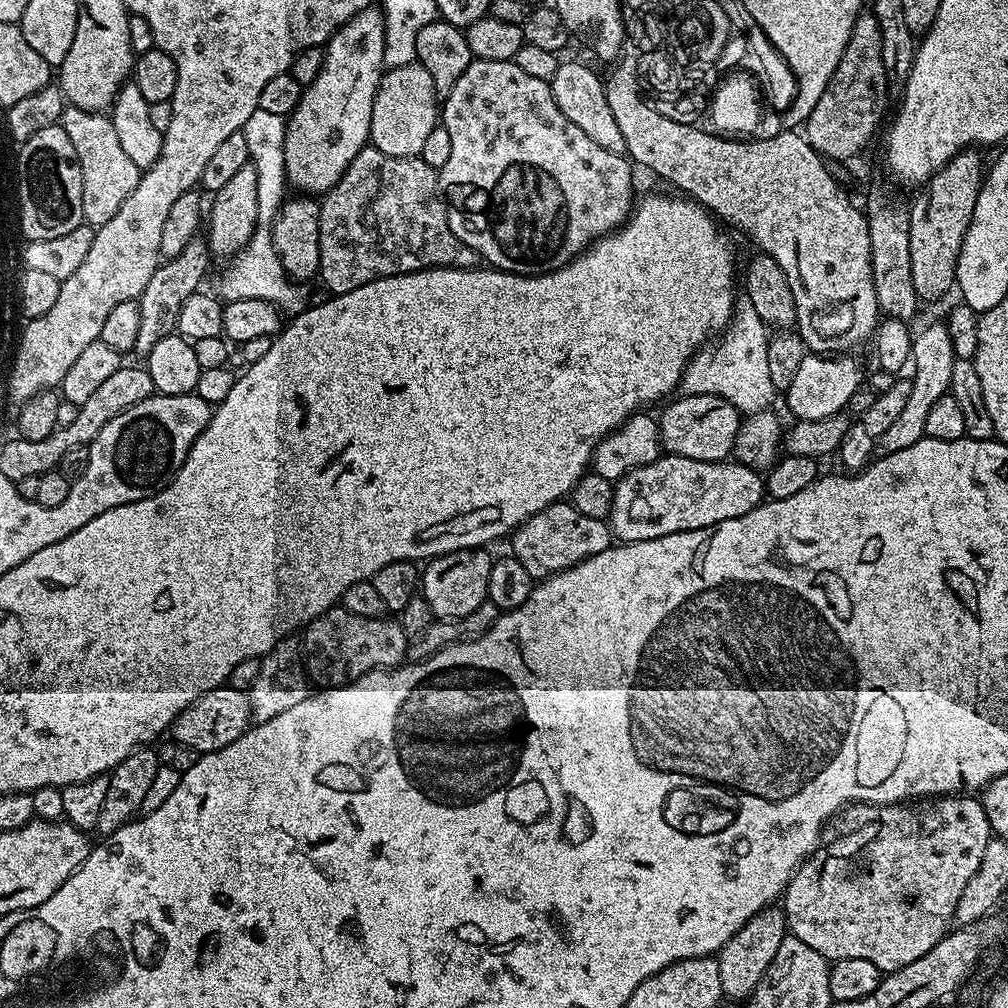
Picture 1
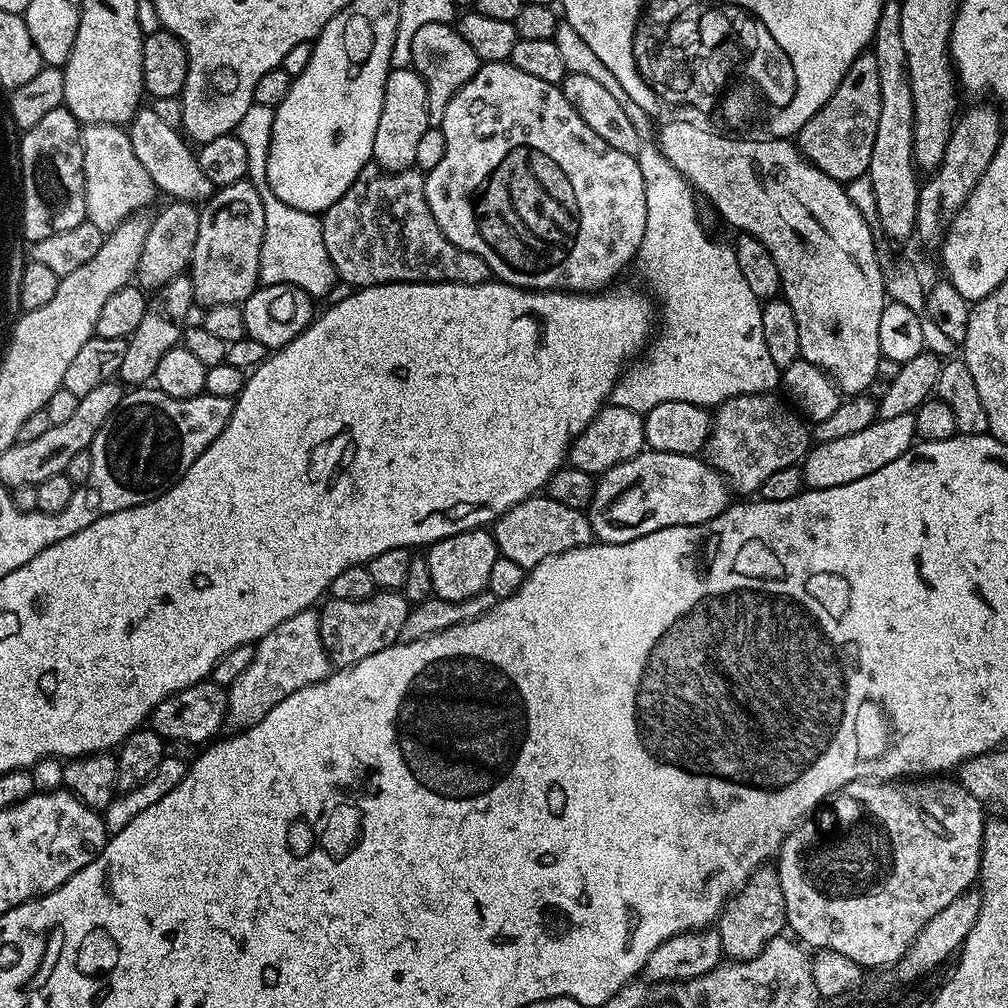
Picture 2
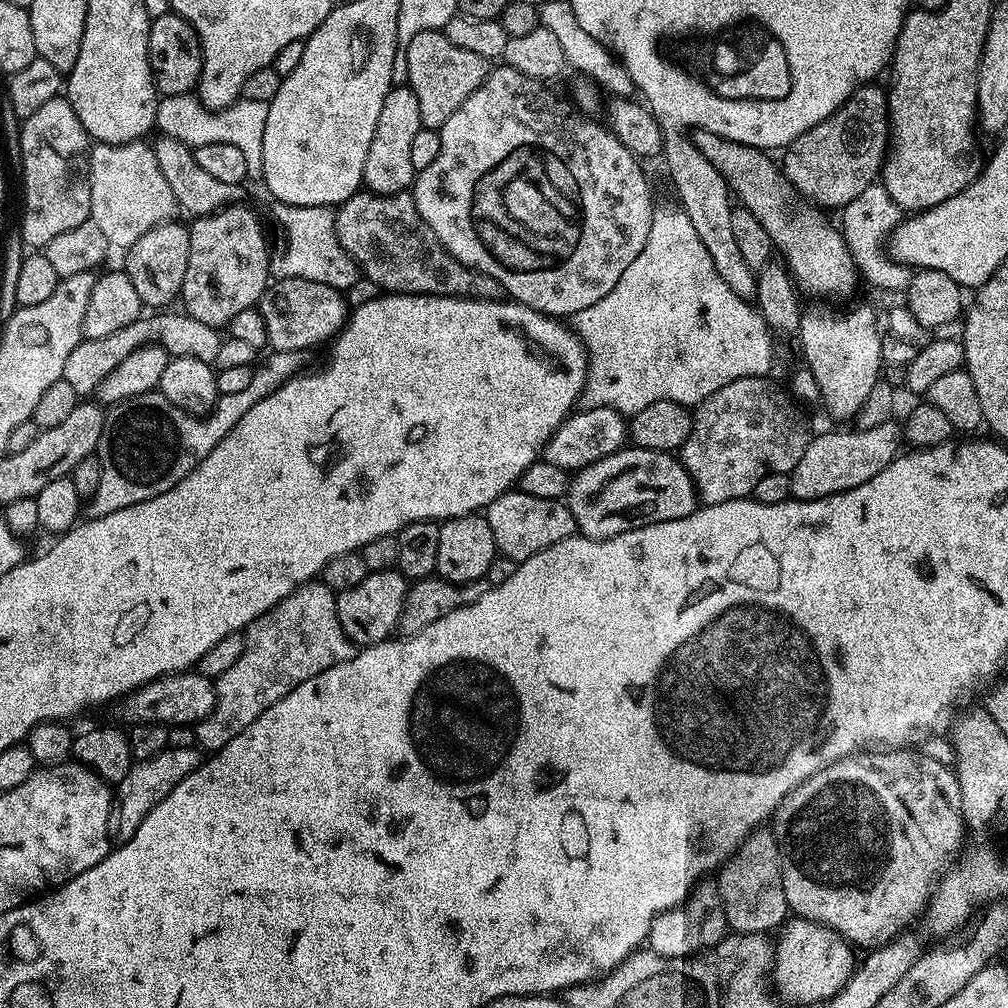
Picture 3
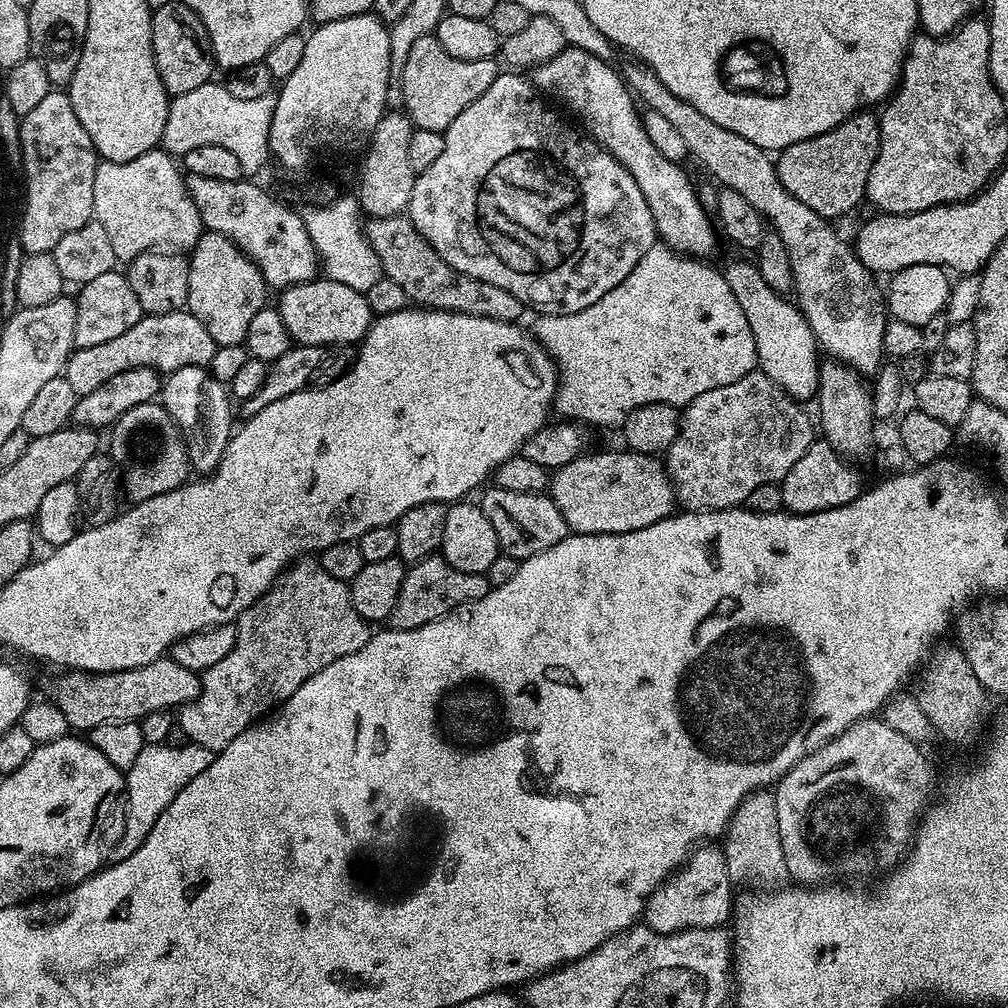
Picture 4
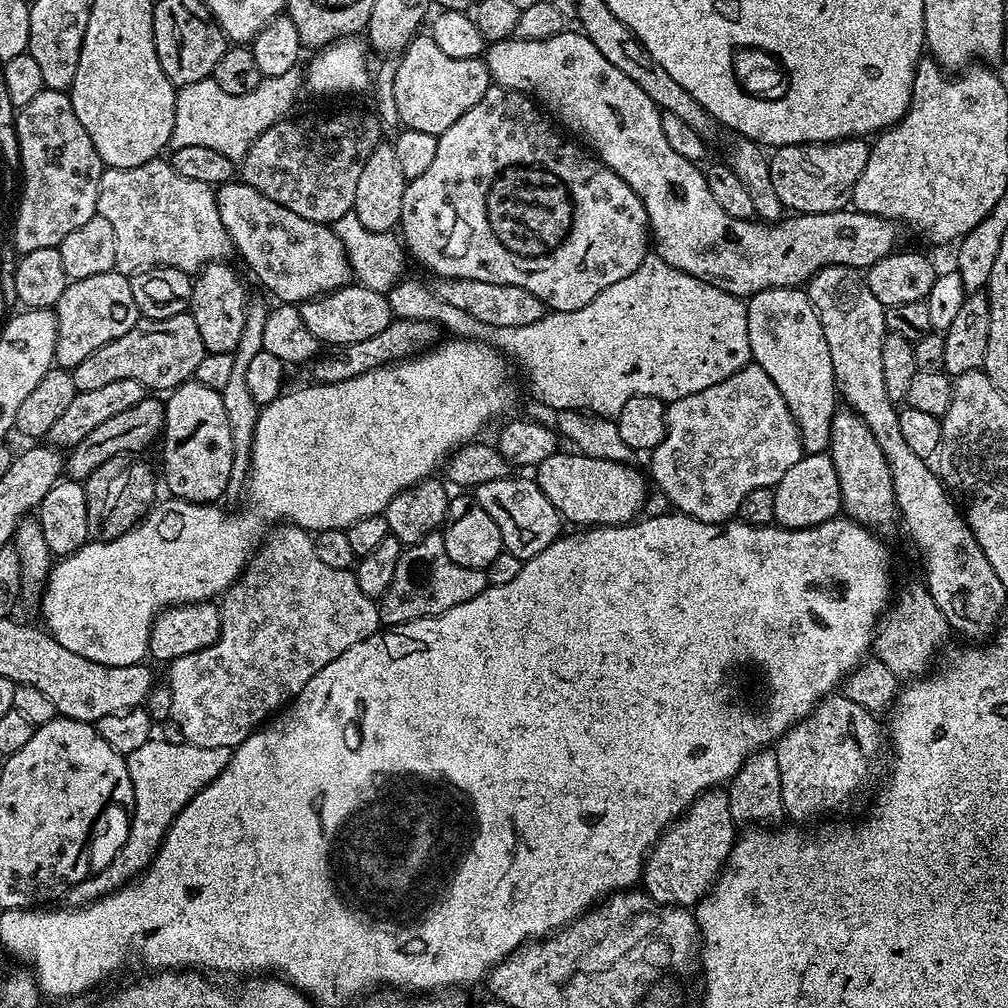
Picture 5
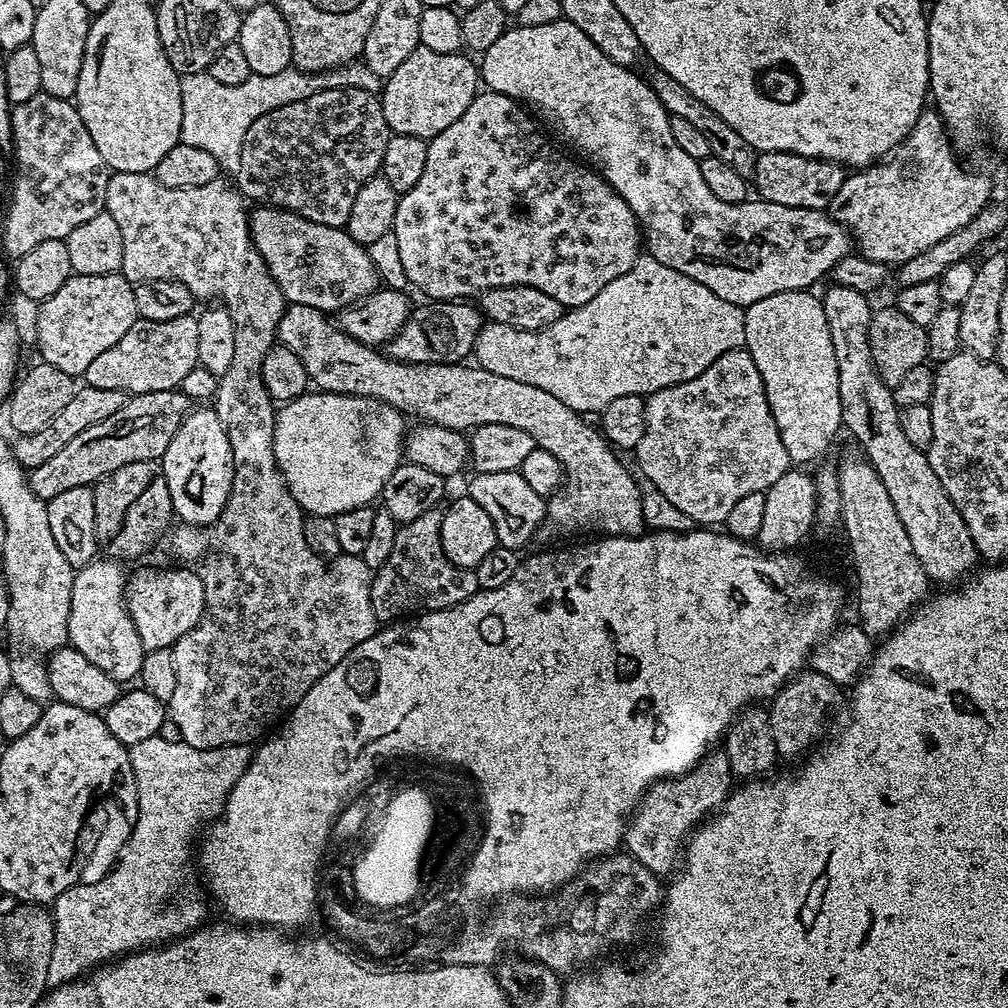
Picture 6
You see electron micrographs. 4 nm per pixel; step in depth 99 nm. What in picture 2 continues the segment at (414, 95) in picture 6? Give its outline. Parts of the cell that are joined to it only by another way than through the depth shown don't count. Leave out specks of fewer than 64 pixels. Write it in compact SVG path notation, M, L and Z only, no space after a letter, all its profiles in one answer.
M426 22L415 32L412 39L412 62L411 67L416 69L417 74L426 82L426 98L428 99L428 123L439 126L446 114L446 106L450 106L450 98L474 78L474 74L480 69L482 61L474 49L462 38L459 27L451 23Z

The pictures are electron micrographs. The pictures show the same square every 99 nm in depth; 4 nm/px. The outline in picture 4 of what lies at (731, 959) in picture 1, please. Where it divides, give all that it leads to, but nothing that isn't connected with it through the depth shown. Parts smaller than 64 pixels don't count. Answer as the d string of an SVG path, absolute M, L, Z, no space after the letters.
M771 791L751 792L737 806L722 837L722 851L728 867L728 879L733 885L772 884L780 875L785 875L776 798Z

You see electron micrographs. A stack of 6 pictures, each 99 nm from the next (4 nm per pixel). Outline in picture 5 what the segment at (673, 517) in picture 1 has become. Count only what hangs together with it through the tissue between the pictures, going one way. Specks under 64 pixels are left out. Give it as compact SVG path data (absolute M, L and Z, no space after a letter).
M557 450L534 470L536 484L550 498L550 506L560 512L572 526L615 526L631 524L644 511L644 501L650 493L650 484L632 464L602 461L575 451Z

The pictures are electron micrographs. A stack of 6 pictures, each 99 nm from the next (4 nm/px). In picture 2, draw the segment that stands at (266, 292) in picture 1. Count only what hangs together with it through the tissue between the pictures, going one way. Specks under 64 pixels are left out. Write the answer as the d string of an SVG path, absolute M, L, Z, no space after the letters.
M253 103L250 110L236 127L242 146L248 155L249 180L262 198L262 210L266 210L266 234L262 238L260 251L260 284L289 284L301 288L307 296L319 298L338 284L334 262L326 254L326 242L322 238L322 220L319 215L303 212L294 206L286 206L278 194L270 190L266 178L266 158L270 154L270 134L274 128L274 109Z

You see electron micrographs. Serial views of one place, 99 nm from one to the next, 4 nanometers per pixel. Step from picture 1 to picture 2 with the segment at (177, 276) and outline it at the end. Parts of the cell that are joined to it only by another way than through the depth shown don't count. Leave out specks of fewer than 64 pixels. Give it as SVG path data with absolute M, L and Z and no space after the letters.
M187 275L166 282L166 286L155 289L147 297L146 314L142 314L142 322L138 322L138 330L127 337L126 354L122 354L122 366L118 376L125 385L144 386L155 377L158 362L162 362L166 350L177 347L181 343L188 311L194 308L192 298L192 282Z

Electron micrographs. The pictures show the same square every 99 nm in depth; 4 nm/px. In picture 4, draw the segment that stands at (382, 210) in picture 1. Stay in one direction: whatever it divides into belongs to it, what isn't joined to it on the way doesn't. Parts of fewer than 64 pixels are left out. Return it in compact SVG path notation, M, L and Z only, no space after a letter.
M407 215L371 217L364 224L364 236L370 242L374 254L378 254L384 276L390 282L398 282L413 305L437 312L481 316L507 324L519 321L519 316L525 315L524 304L518 302L510 290L501 290L499 286L490 286L490 282L482 282L454 270L454 266L445 262L438 250L434 250L434 246L430 246L430 242L418 234Z

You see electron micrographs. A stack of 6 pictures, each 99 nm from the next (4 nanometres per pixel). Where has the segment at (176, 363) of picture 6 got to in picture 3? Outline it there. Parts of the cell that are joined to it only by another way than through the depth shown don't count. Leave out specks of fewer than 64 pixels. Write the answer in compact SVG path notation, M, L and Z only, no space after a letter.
M164 310L159 314L149 315L152 316L149 320L147 318L138 319L130 326L126 326L106 338L81 339L80 344L74 346L70 358L66 358L62 379L70 382L70 386L74 386L74 390L81 398L91 397L88 395L91 392L93 395L99 389L102 378L106 378L106 374L110 374L126 358L130 358L130 354L134 354L139 348L150 344L159 344L172 358L177 356L198 358L198 362L215 365L222 343L221 333L217 329L206 326L206 322L198 322L198 318L181 314L179 311L177 311L178 313L172 311L176 310Z

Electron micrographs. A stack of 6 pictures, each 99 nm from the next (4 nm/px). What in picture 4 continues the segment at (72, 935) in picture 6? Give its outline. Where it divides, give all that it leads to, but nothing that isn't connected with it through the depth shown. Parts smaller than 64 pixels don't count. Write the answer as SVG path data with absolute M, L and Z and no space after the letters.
M191 742L181 748L166 746L164 743L144 745L138 758L134 758L134 766L126 770L128 801L124 800L122 804L125 812L125 829L122 838L119 838L115 847L111 849L113 861L130 858L130 854L134 854L138 846L142 846L154 822L158 822L158 814L162 814L162 810L166 810L166 806L170 806L174 798L178 798L178 790L182 790L182 786L194 782L194 778L198 778L198 774L202 774L202 770L210 766L213 758L214 753L209 748Z

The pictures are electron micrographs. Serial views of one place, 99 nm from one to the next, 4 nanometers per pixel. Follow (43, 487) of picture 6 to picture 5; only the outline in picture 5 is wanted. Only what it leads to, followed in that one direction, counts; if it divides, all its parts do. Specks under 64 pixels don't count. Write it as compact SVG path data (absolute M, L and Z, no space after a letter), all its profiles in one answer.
M146 396L136 406L116 414L109 421L102 422L101 426L86 434L81 442L69 449L65 457L66 476L69 480L85 481L87 477L97 470L98 466L108 462L110 457L123 456L125 454L137 454L136 452L150 445L161 435L164 426L164 403L161 399Z

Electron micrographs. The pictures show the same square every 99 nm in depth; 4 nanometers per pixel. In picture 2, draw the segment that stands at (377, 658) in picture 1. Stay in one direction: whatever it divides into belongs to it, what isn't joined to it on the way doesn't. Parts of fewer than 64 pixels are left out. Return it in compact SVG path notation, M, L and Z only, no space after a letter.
M377 590L362 602L329 599L327 603L325 608L319 609L320 633L329 660L340 668L362 662L362 658L370 658L370 654L378 654L378 650L386 650L397 643L410 611L410 603L400 590Z

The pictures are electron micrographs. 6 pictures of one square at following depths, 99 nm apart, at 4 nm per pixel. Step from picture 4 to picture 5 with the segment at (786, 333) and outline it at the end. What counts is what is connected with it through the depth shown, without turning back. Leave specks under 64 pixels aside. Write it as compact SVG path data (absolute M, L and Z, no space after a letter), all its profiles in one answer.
M794 287L756 292L747 299L746 306L753 363L762 366L786 399L799 426L805 453L825 453L832 437L830 426L838 407L838 393L830 350L813 304L803 289Z

